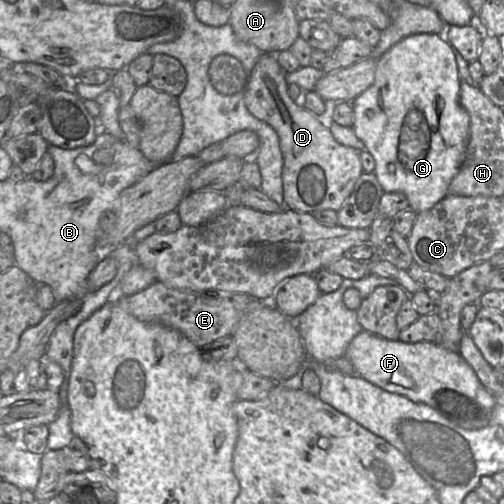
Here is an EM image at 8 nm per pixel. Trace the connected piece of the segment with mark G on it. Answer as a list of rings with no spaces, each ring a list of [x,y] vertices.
[[[420,33],[405,37],[396,43],[377,59],[375,81],[372,86],[358,95],[351,103],[354,111],[352,128],[356,136],[364,143],[366,150],[374,157],[375,169],[373,173],[377,177],[384,192],[400,192],[405,194],[409,201],[409,209],[417,214],[429,210],[449,194],[449,185],[458,173],[466,156],[470,130],[470,115],[460,103],[460,75],[456,57],[453,46],[446,41],[444,34]]]

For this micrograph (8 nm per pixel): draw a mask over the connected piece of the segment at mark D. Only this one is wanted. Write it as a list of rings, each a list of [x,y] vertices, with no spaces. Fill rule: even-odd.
[[[262,53],[248,76],[244,91],[244,101],[249,112],[256,118],[269,124],[278,134],[280,147],[283,154],[283,198],[284,208],[303,213],[332,209],[339,211],[359,178],[364,173],[360,151],[340,144],[326,127],[322,119],[304,108],[301,103],[296,103],[288,93],[288,83],[285,73],[278,63],[275,54]]]

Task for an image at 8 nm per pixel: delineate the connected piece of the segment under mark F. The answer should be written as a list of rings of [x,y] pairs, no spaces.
[[[363,330],[348,345],[344,357],[353,364],[356,375],[380,388],[402,395],[415,403],[430,406],[443,417],[467,430],[478,430],[488,425],[495,406],[495,397],[479,381],[473,368],[457,352],[449,351],[432,342],[405,343],[388,340]]]

